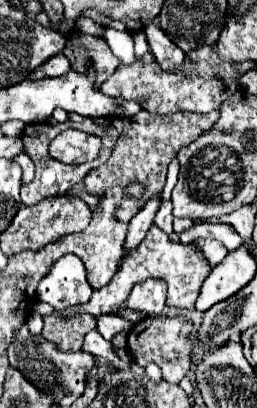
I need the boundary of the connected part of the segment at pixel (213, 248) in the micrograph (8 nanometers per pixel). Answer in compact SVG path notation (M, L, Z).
M199 239L199 249L205 253L207 261L211 267L219 265L219 261L223 261L223 257L227 257L227 249L223 247L221 241L215 241L215 239Z

